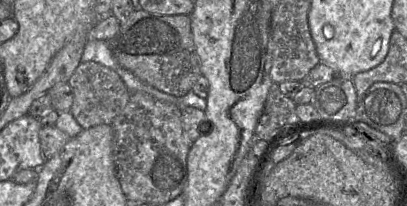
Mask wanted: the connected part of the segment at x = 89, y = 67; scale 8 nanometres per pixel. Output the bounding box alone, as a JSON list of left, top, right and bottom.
[67,61,130,129]

